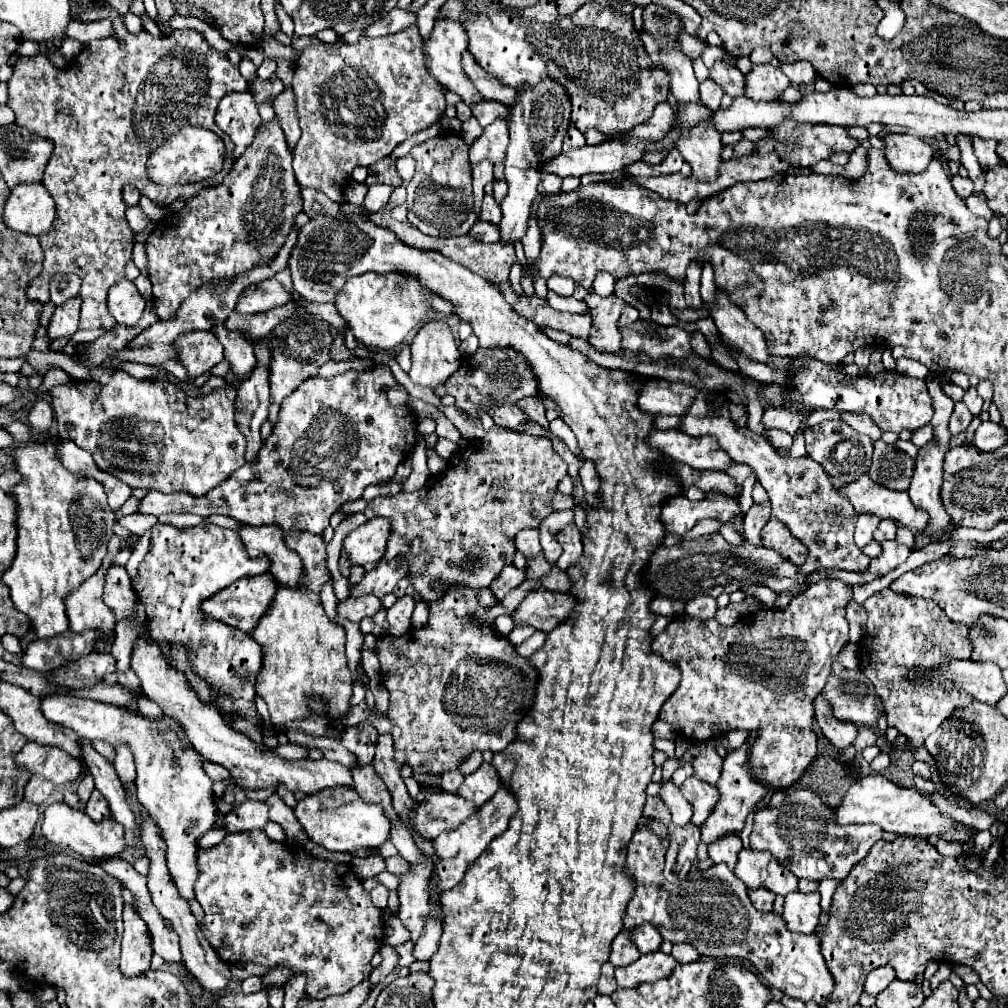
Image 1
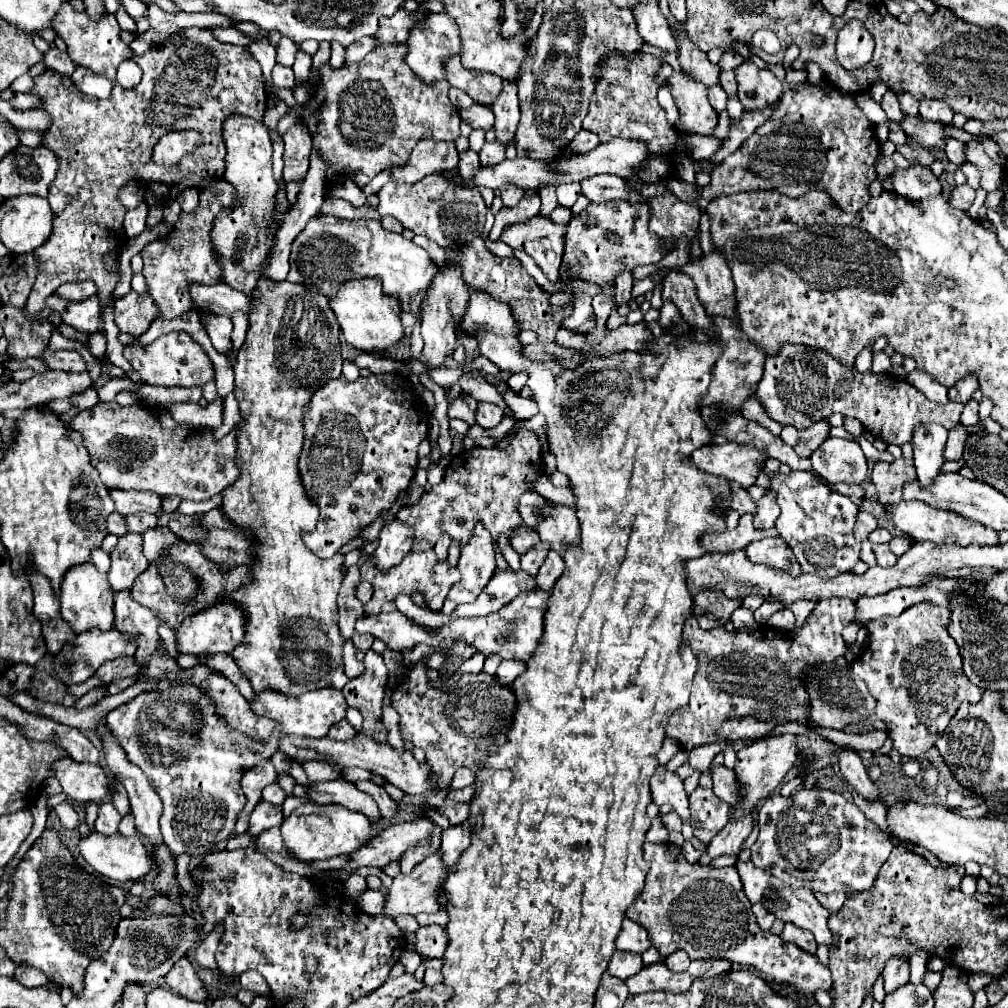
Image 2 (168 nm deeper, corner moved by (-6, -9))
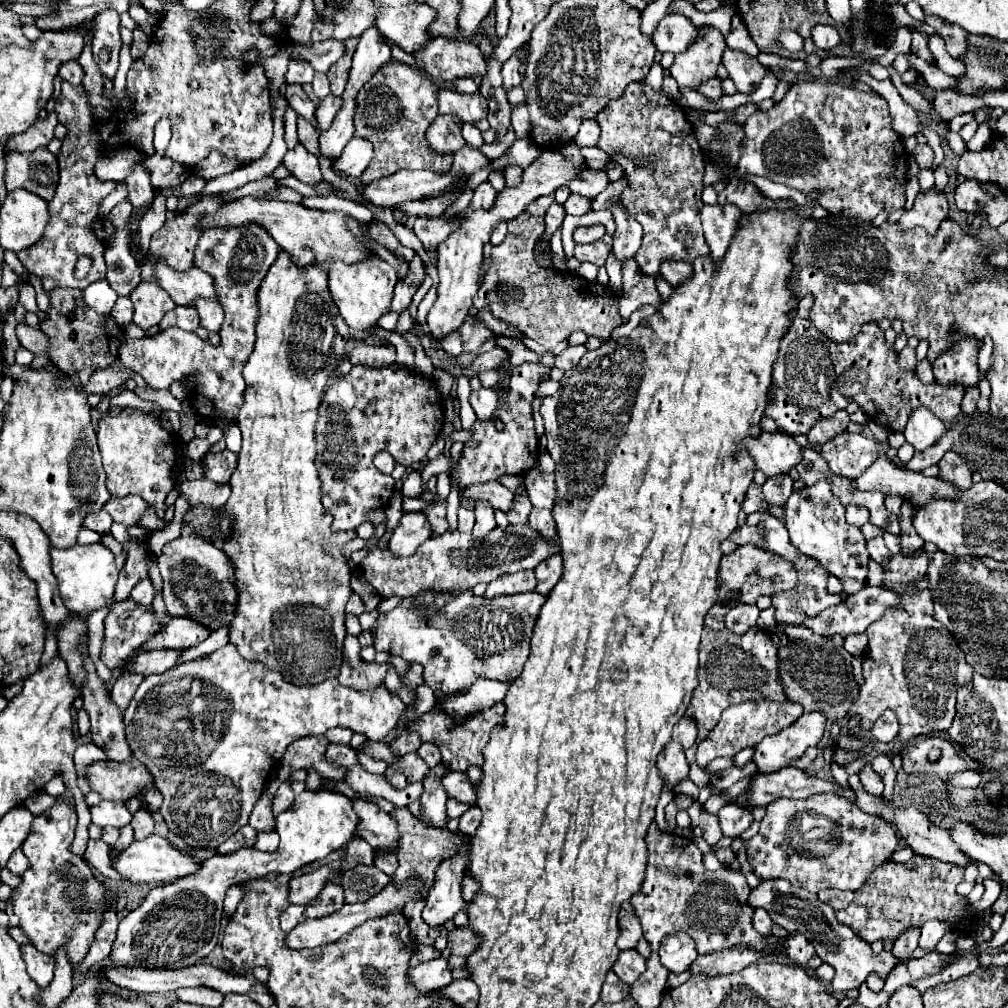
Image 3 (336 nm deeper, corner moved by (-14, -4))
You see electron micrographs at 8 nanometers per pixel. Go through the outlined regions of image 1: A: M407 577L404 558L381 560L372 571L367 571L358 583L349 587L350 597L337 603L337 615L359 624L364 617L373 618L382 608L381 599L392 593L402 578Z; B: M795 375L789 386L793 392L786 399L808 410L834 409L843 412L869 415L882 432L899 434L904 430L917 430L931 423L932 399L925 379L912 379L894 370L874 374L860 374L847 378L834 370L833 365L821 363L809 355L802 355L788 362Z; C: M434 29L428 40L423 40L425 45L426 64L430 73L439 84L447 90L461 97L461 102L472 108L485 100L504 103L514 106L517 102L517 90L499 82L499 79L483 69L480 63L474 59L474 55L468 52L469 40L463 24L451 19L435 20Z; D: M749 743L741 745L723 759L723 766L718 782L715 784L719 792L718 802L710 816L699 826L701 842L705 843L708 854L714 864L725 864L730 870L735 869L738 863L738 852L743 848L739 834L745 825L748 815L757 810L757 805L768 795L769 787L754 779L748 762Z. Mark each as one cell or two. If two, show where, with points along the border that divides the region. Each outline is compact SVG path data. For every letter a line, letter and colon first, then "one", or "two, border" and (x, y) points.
A: two, border (350, 596), (374, 594), (380, 599)
B: one
C: two, border (467, 52), (461, 55), (461, 64), (484, 100)
D: two, border (738, 835), (727, 834), (707, 846)

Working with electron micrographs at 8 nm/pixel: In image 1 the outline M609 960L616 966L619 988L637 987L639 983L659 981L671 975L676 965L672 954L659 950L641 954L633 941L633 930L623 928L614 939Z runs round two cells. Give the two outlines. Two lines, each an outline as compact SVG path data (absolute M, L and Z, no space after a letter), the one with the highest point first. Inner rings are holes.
M623 928L612 943L609 960L616 967L626 966L634 963L640 955L640 950L633 941L633 930Z
M661 950L641 954L640 958L634 960L634 963L616 967L616 982L619 988L629 988L637 987L639 983L659 981L671 975L676 963L672 954L666 954Z

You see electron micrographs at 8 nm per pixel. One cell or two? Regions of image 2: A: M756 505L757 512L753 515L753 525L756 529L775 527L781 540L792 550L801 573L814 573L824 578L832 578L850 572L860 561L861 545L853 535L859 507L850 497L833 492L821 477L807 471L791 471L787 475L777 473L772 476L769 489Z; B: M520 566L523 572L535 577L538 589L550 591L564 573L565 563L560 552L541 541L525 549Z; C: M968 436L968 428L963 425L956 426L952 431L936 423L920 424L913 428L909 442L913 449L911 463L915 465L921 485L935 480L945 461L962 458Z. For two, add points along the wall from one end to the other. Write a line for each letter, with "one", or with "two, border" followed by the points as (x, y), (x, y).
A: two, border (769, 489), (774, 491), (775, 502), (779, 508), (774, 520), (775, 526)
B: two, border (551, 549), (537, 569), (535, 576)
C: two, border (949, 431), (943, 447), (942, 456), (944, 461)

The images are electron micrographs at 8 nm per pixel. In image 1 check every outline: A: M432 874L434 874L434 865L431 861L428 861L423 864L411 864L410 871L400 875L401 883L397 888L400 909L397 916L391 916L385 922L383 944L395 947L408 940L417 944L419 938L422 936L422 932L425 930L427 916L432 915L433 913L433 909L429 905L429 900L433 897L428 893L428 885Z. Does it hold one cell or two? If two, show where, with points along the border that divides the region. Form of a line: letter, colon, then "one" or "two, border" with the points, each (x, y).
A: two, border (397, 916), (410, 934), (411, 939)

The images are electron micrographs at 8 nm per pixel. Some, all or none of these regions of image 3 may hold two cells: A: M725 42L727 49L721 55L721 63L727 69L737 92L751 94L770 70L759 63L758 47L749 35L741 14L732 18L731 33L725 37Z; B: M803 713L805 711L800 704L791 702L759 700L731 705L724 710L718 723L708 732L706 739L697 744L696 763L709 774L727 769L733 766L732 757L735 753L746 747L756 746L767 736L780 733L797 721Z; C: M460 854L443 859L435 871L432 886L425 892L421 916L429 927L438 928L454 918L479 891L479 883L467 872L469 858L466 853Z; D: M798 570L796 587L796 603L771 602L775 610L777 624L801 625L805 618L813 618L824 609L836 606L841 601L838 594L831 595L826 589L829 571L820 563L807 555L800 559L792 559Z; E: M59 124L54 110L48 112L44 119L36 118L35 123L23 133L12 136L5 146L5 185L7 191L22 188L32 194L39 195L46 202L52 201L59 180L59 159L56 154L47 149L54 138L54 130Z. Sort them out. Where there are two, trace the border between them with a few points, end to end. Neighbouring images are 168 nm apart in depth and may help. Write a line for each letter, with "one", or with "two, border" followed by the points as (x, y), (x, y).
A: two, border (727, 48), (741, 50), (756, 57)
B: two, border (731, 758), (729, 756), (714, 758), (705, 769)
C: two, border (466, 872), (461, 876), (460, 880), (461, 895), (465, 903)
D: one
E: two, border (46, 147), (40, 146), (26, 152), (8, 151), (6, 153)

